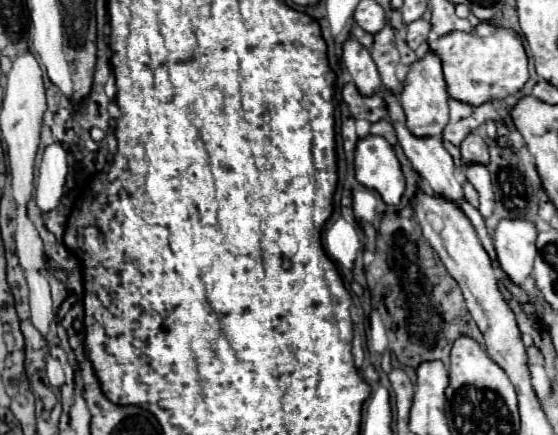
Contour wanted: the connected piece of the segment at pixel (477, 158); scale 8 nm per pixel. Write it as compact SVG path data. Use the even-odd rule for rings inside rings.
M470 133L462 147L460 147L460 155L462 155L462 163L484 163L488 165L488 145L486 141L476 135L476 133Z

